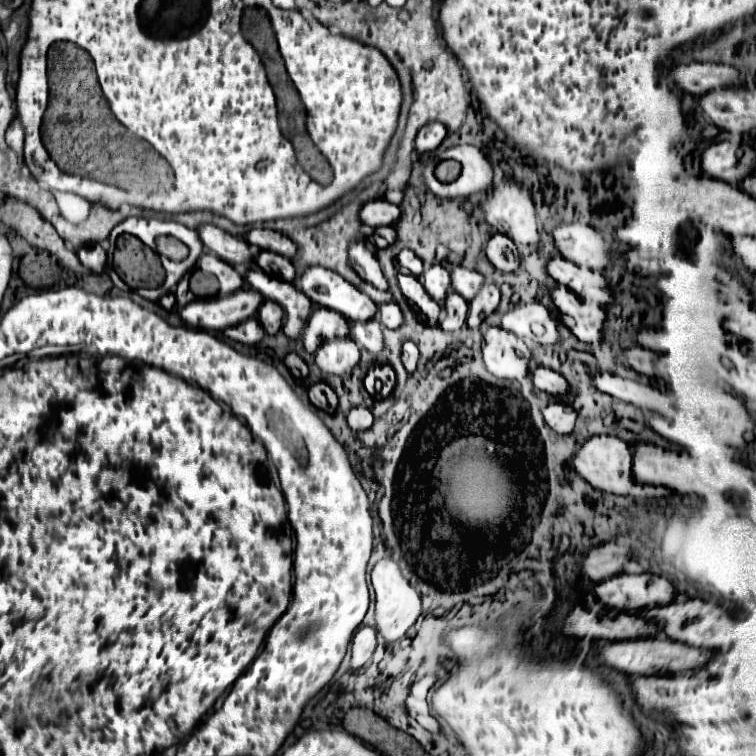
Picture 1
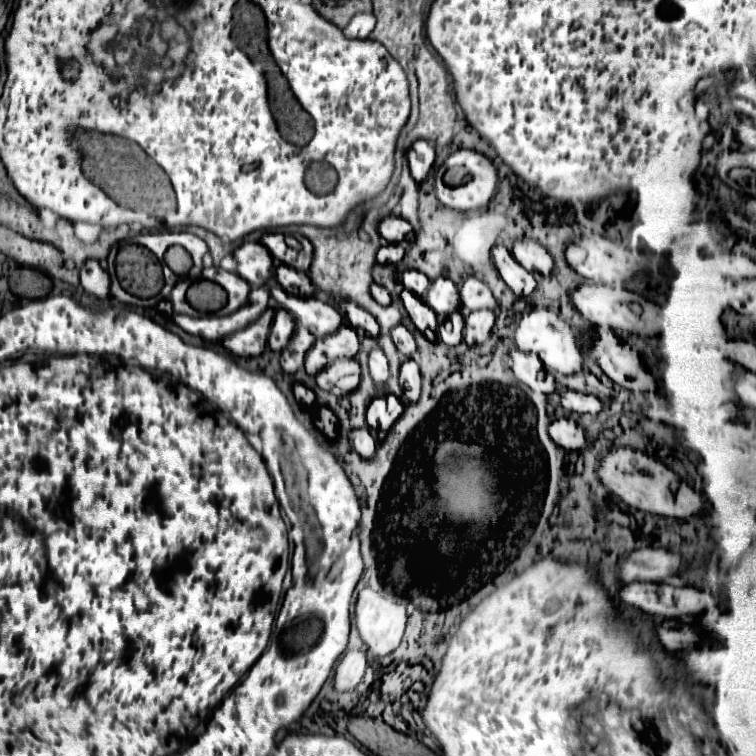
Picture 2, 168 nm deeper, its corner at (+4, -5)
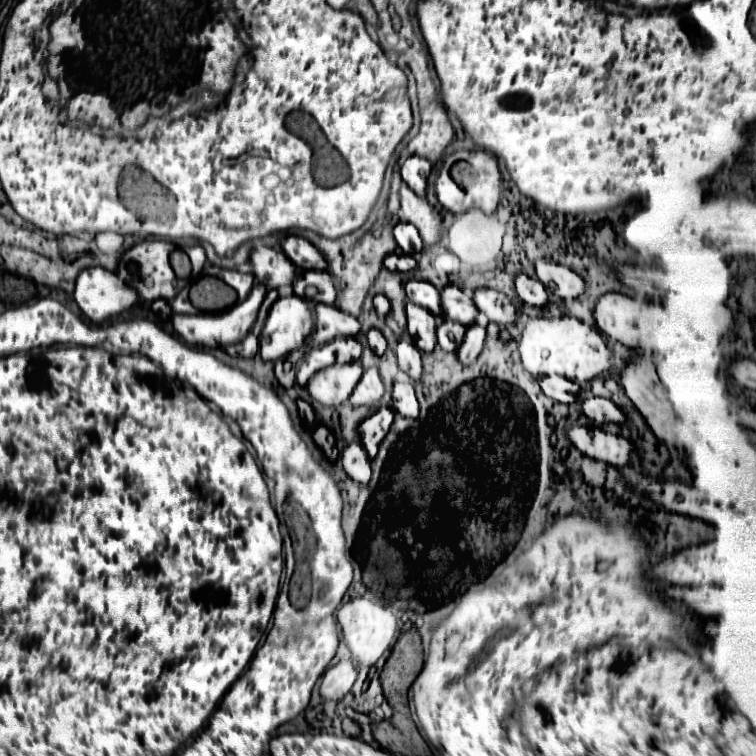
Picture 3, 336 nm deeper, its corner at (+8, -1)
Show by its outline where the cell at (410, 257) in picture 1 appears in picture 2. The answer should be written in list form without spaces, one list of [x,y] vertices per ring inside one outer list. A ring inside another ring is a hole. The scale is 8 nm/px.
[[[402,271],[402,273],[400,273],[400,283],[402,283],[408,291],[416,293],[418,297],[422,297],[422,295],[428,291],[428,287],[430,287],[432,281],[430,281],[424,273],[420,273],[420,271]]]

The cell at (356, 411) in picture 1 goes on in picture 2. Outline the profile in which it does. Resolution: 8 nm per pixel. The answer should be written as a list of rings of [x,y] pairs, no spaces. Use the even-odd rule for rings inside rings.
[[[354,429],[350,431],[350,443],[352,443],[352,449],[362,457],[362,459],[372,459],[374,453],[376,453],[376,443],[374,443],[374,437],[368,433],[368,431],[360,431],[360,429]]]

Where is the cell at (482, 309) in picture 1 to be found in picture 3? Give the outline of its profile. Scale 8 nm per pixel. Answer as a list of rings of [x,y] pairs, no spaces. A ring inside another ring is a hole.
[[[478,321],[472,323],[468,329],[466,329],[466,337],[458,349],[458,355],[460,355],[460,361],[470,365],[478,353],[482,351],[482,343],[484,343],[484,337],[486,337],[486,327],[480,325]]]

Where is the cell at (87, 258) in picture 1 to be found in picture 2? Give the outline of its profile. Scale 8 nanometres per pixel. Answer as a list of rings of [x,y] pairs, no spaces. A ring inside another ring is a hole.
[[[86,261],[80,271],[80,285],[88,295],[96,299],[110,297],[110,277],[98,261]]]

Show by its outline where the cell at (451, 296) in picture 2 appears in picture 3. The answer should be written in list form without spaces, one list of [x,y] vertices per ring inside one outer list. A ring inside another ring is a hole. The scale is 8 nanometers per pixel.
[[[446,285],[440,289],[442,311],[448,319],[454,319],[462,325],[472,325],[478,317],[478,309],[470,295],[460,291],[456,285]]]

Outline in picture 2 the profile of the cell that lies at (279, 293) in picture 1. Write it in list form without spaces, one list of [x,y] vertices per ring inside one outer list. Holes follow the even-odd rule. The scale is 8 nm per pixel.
[[[272,287],[270,293],[272,293],[274,301],[276,301],[280,307],[288,309],[288,311],[292,313],[292,317],[296,319],[298,331],[296,331],[296,335],[292,337],[292,341],[288,343],[288,347],[282,351],[282,357],[280,357],[282,369],[292,375],[292,373],[296,373],[296,371],[304,365],[304,357],[306,357],[306,353],[310,351],[310,347],[314,345],[314,341],[316,341],[318,337],[326,337],[326,335],[334,333],[334,331],[340,329],[346,321],[344,321],[344,315],[342,315],[334,305],[330,305],[330,303],[326,303],[326,301],[320,301],[320,299],[316,299],[316,297],[308,297],[308,299],[306,299],[306,297],[290,297],[290,295],[284,293],[284,289],[280,289],[280,287]]]

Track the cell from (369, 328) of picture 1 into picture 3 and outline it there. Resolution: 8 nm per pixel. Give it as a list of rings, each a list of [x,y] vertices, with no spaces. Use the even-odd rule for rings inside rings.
[[[368,367],[368,369],[364,369],[364,375],[362,375],[360,383],[356,385],[354,393],[350,395],[350,403],[374,407],[380,401],[382,393],[384,393],[384,385],[382,385],[378,367]]]

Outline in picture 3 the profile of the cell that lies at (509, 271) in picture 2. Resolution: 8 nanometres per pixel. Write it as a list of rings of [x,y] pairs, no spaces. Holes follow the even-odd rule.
[[[520,273],[520,275],[516,275],[514,285],[516,285],[518,297],[520,297],[524,303],[534,305],[534,307],[546,305],[546,287],[544,287],[538,279],[532,279],[532,277]]]

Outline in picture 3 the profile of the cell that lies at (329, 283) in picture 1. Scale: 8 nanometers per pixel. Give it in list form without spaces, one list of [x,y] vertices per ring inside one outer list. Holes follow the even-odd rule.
[[[370,329],[370,337],[372,337],[372,341],[370,341],[372,351],[376,355],[384,355],[384,351],[386,351],[386,339],[384,339],[384,335],[380,331],[376,331],[376,329]]]

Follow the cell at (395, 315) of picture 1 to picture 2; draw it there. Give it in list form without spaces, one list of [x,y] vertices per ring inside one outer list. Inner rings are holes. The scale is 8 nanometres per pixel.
[[[398,325],[398,327],[392,331],[392,339],[394,339],[396,347],[400,349],[400,353],[404,353],[406,357],[410,357],[410,355],[416,351],[416,341],[414,341],[412,333],[410,333],[404,325]]]

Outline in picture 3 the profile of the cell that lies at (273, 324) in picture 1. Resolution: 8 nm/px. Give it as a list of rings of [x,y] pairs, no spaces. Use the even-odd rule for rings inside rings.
[[[296,295],[280,297],[266,319],[260,335],[260,355],[264,361],[284,359],[286,353],[298,349],[312,331],[312,313],[306,299]]]

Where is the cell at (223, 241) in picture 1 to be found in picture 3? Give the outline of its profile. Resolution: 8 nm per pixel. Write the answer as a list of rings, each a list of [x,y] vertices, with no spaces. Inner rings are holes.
[[[270,247],[252,249],[250,263],[254,267],[254,279],[258,283],[264,283],[268,289],[292,285],[298,273],[296,265],[282,251],[270,249]]]

